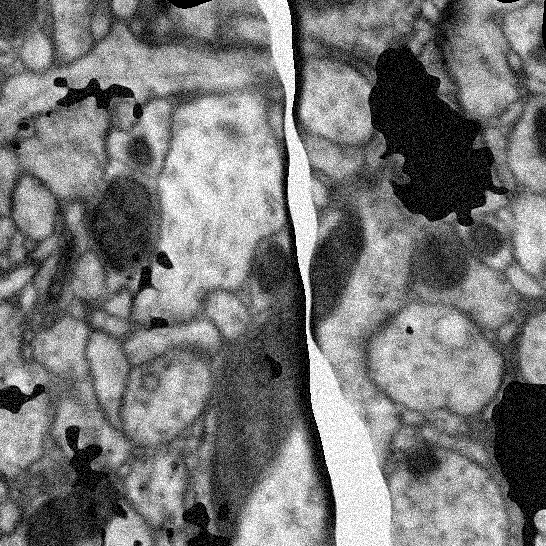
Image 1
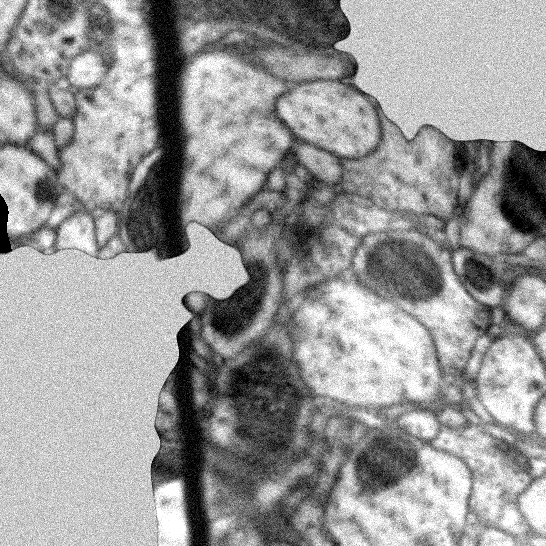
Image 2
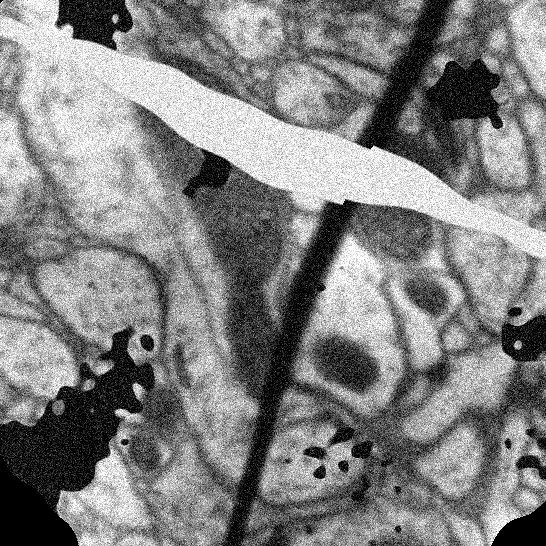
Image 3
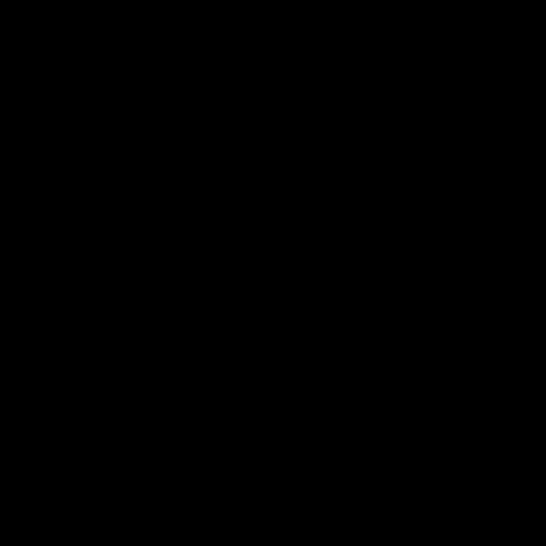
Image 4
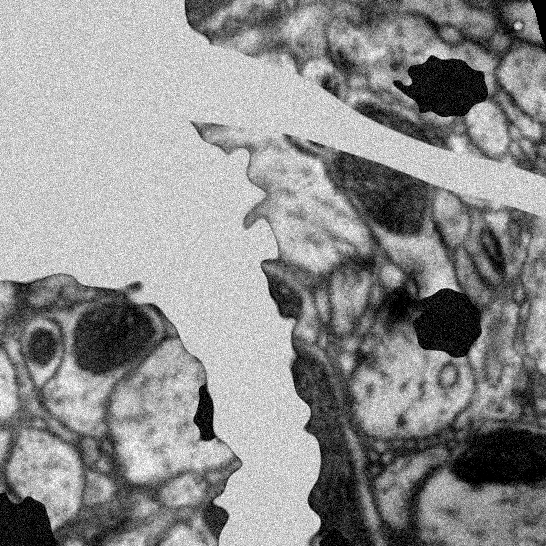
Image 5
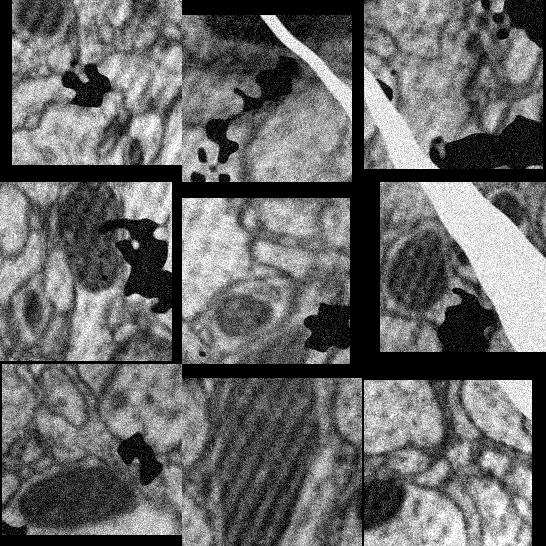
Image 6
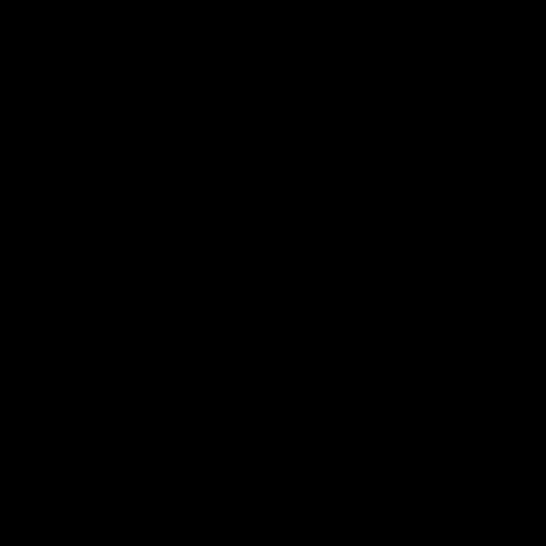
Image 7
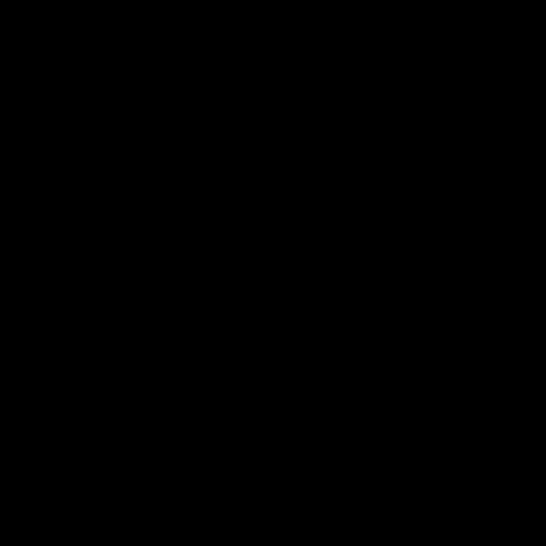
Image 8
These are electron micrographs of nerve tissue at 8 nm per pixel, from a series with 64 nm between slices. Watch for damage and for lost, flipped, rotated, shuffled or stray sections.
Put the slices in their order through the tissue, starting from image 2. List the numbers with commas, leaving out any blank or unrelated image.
2, 5, 6, 1, 3

